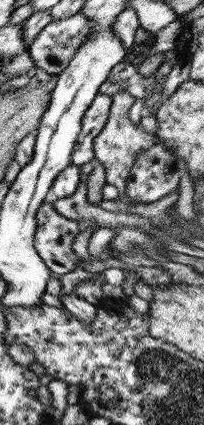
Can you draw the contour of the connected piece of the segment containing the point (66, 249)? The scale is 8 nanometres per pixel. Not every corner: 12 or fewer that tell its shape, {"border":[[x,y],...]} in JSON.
{"border":[[53,197],[38,208],[34,247],[51,277],[80,259],[77,221],[60,215]]}

